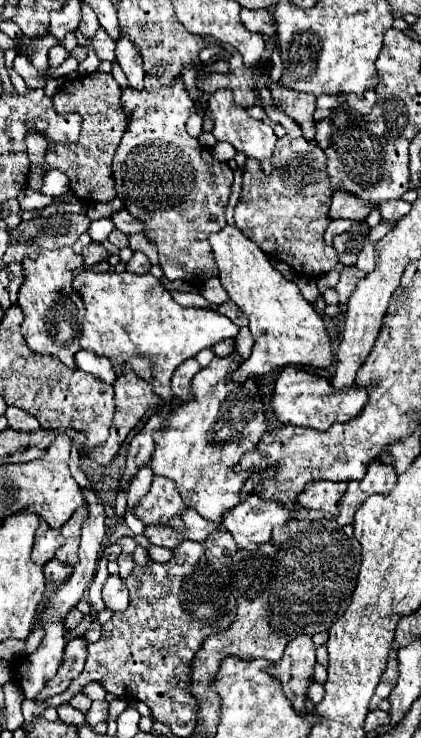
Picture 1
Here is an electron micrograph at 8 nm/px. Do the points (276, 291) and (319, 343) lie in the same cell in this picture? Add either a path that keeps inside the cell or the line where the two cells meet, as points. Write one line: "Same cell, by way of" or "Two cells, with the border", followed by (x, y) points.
Same cell, by way of (268, 307)

